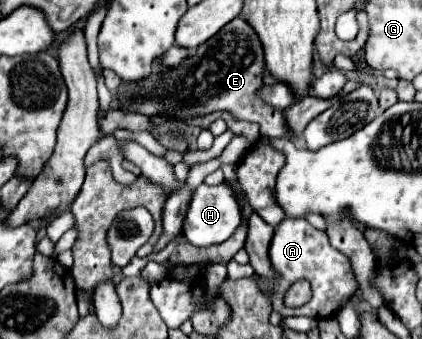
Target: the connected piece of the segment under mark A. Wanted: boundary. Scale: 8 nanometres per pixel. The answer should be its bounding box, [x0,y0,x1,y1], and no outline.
[257,217,357,319]

